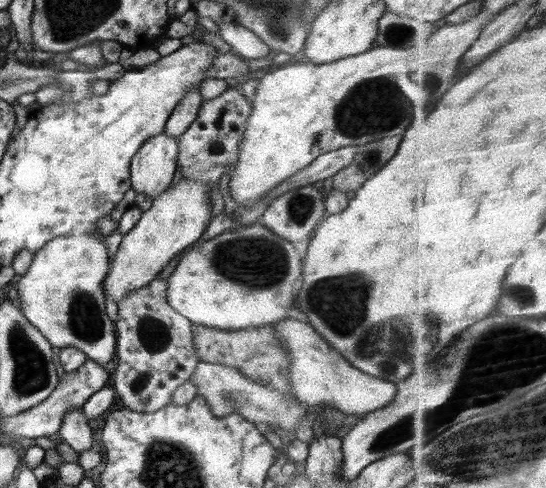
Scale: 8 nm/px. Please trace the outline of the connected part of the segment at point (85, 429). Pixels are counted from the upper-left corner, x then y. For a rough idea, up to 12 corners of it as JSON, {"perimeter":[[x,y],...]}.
{"perimeter":[[81,410],[70,412],[61,439],[76,453],[94,449],[94,434]]}

